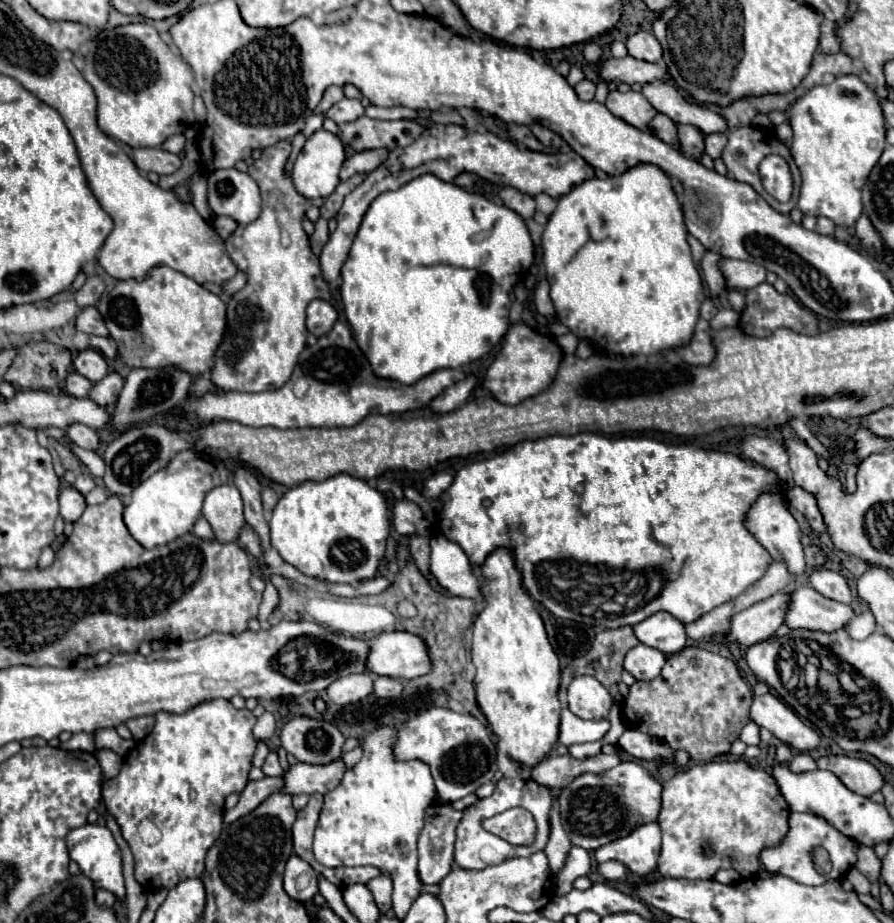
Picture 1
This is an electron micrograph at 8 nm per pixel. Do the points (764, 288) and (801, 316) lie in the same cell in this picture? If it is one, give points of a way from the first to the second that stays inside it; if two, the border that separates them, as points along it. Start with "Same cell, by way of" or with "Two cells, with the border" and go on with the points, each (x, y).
Same cell, by way of (767, 303), (782, 308), (794, 320)

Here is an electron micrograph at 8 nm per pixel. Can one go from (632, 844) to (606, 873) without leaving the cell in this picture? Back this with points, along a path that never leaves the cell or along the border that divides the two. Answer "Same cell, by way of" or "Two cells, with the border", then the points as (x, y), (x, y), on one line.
Two cells, with the border (598, 864), (612, 860), (620, 861), (621, 863), (623, 863), (623, 865), (625, 865), (625, 867), (627, 867), (628, 871)

